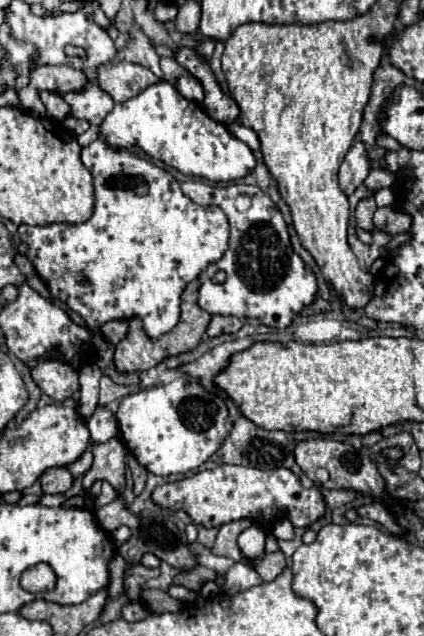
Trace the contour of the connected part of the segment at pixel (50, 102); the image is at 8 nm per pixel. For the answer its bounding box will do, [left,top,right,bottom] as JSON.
[42,91,70,123]

